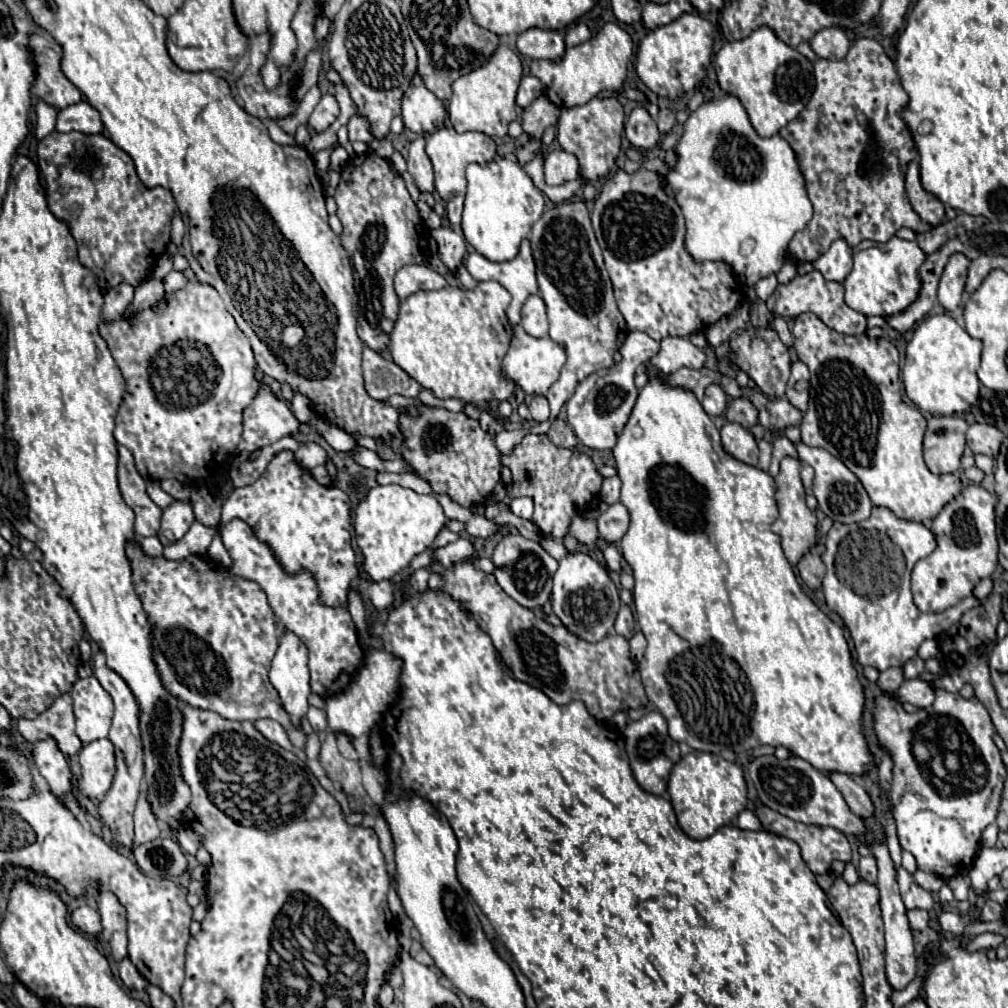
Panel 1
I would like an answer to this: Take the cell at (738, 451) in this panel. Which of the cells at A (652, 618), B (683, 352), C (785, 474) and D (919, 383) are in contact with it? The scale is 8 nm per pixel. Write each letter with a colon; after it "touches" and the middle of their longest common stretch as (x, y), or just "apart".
A: touches (731, 454)
B: apart
C: apart
D: apart

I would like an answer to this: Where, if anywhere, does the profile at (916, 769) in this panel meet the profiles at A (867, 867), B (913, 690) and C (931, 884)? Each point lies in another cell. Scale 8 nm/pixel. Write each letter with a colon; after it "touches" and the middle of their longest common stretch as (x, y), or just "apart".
A: apart
B: touches (931, 704)
C: touches (932, 872)

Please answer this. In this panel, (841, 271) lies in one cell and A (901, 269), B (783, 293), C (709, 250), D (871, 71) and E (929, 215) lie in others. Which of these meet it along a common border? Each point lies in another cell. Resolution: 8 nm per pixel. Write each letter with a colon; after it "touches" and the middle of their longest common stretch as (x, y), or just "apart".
A: touches (852, 266)
B: touches (826, 279)
C: apart
D: touches (830, 245)
E: apart

